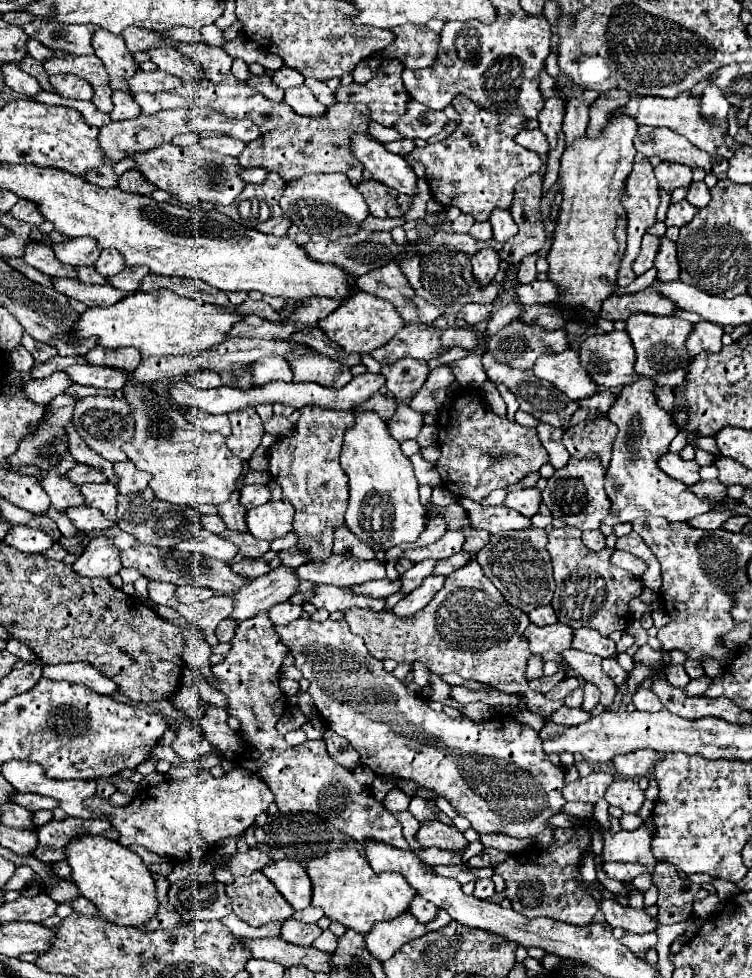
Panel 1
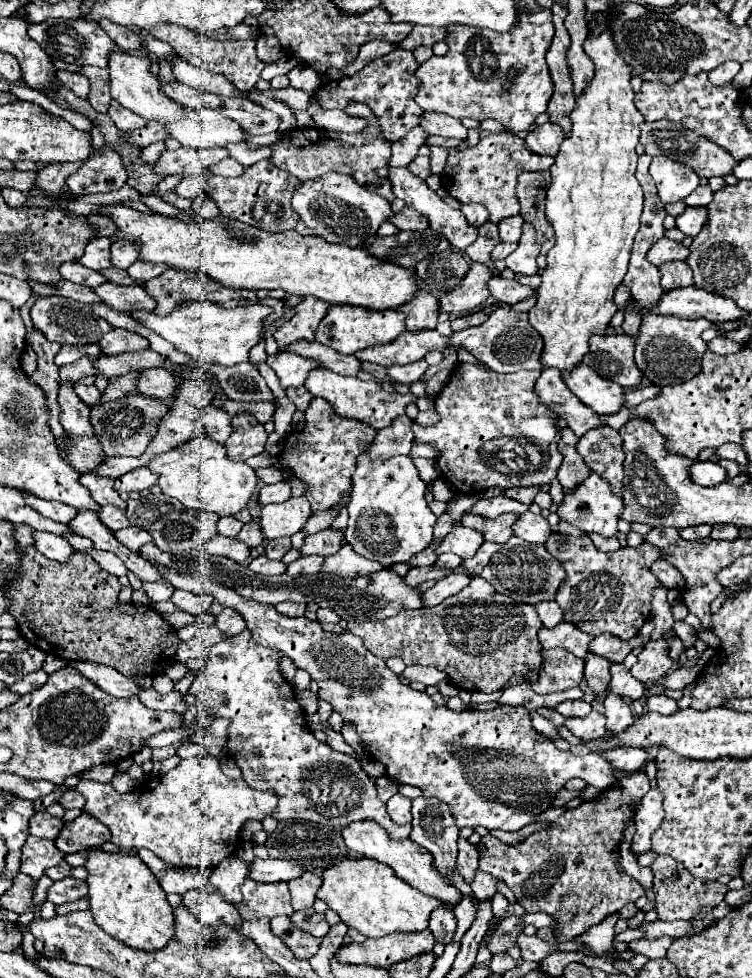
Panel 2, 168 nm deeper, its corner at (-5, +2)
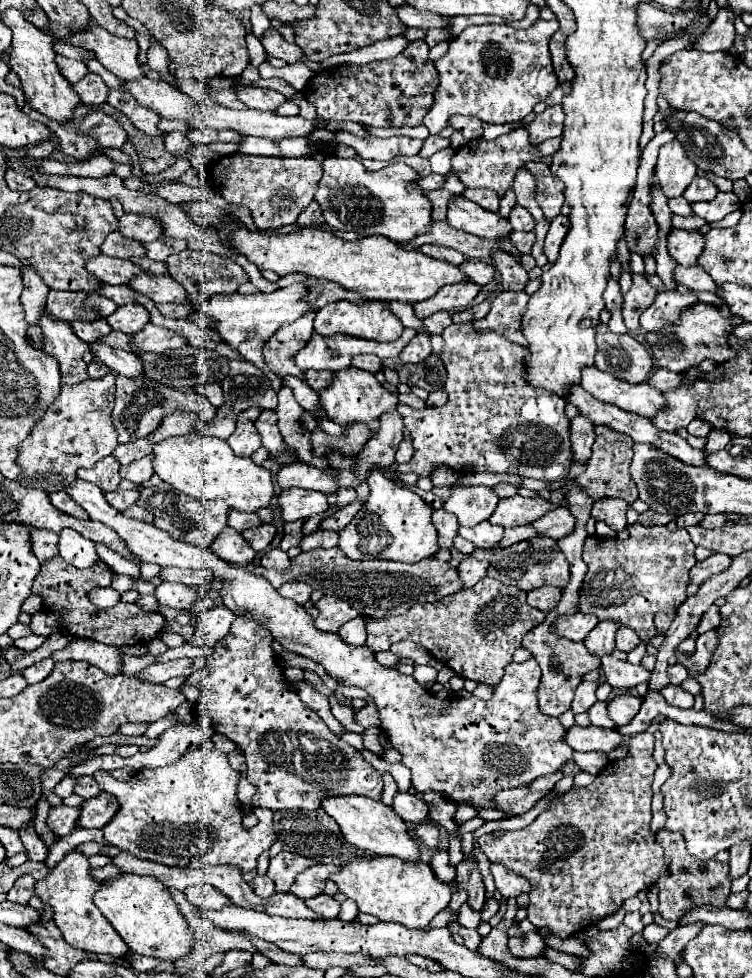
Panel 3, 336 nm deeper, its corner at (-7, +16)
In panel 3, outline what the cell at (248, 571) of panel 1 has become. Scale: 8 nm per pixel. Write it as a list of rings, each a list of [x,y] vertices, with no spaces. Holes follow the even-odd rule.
[[[272,548],[260,558],[260,564],[268,566],[268,568],[288,568],[290,566],[290,558],[282,548]]]

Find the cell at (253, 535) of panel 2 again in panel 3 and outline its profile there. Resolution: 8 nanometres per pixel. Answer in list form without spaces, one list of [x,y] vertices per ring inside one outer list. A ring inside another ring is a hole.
[[[260,524],[258,528],[252,528],[252,530],[244,530],[242,536],[250,542],[250,546],[256,550],[256,552],[262,552],[274,538],[276,534],[276,528],[272,524]]]

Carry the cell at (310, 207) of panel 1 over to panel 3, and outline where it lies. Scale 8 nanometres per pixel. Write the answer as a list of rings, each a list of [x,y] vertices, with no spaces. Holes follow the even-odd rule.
[[[328,156],[322,168],[324,174],[318,182],[314,200],[320,204],[330,228],[340,232],[360,232],[364,236],[378,234],[394,242],[406,242],[420,232],[428,232],[432,224],[432,206],[420,190],[406,190],[408,182],[418,182],[418,174],[410,166],[398,162],[378,172],[368,172],[360,160]]]

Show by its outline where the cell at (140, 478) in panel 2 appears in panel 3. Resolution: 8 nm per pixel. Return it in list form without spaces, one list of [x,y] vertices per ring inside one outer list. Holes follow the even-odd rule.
[[[148,454],[148,456],[144,456],[144,458],[128,464],[128,466],[122,466],[120,468],[120,476],[130,480],[130,482],[134,482],[134,484],[138,484],[138,486],[142,486],[154,474],[152,462],[154,462],[154,454]]]

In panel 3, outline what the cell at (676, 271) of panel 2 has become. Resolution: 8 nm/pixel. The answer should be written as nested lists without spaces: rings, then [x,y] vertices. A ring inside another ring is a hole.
[[[696,264],[692,268],[676,266],[674,268],[674,280],[682,282],[684,286],[688,286],[692,290],[706,290],[706,292],[716,292],[718,290],[714,280],[710,280],[710,276],[706,276],[706,272],[702,270],[700,264]]]

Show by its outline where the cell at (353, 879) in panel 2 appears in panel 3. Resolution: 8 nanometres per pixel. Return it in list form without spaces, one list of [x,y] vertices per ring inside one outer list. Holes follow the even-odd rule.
[[[356,856],[348,858],[336,874],[330,874],[330,880],[338,886],[338,892],[346,894],[358,904],[358,912],[372,914],[382,922],[398,922],[408,928],[426,928],[430,920],[444,910],[450,904],[452,888],[442,884],[432,872],[426,862],[418,864],[402,864],[402,860],[396,860],[394,856]]]

